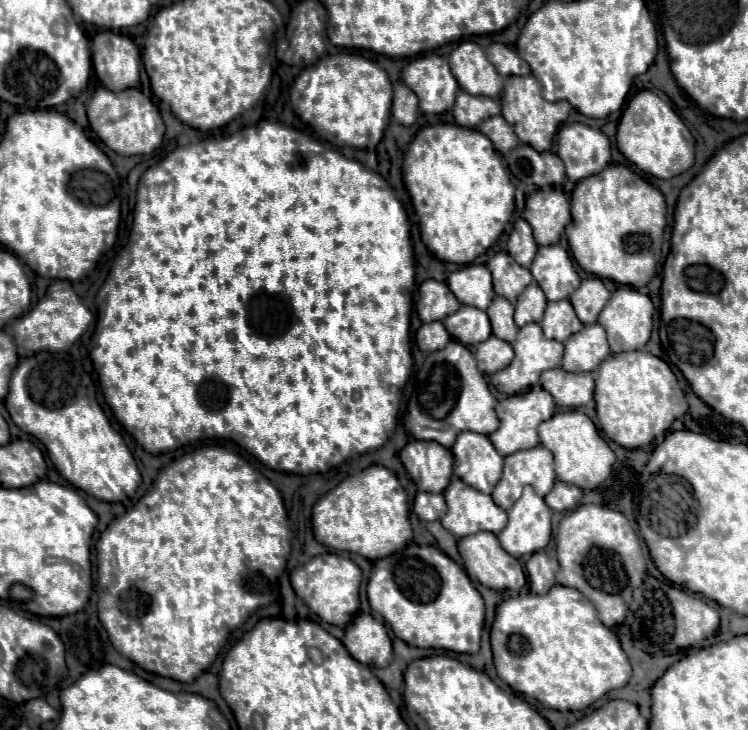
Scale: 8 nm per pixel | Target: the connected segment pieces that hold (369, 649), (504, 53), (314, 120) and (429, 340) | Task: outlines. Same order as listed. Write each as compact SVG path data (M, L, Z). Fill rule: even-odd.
M358 613L356 619L346 627L342 639L350 655L370 667L386 667L392 659L392 641L384 623L374 619L370 613Z
M492 43L486 49L486 57L488 57L488 61L492 61L492 65L496 67L496 71L502 77L508 77L508 75L530 75L528 63L522 61L518 57L518 53L514 49L510 49L508 45L504 45L504 43Z
M344 51L326 55L316 65L306 67L294 79L290 101L296 115L330 145L374 149L390 121L392 83L378 63L357 52Z
M432 321L432 323L426 323L418 329L416 333L416 343L422 351L436 351L436 349L442 349L446 343L450 341L450 335L448 331L444 329L442 321Z

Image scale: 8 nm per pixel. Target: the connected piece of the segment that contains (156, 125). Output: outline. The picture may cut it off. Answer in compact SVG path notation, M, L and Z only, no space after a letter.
M98 87L86 109L90 127L118 155L148 155L162 143L164 121L160 111L140 89L124 89L120 93L114 93L106 87Z

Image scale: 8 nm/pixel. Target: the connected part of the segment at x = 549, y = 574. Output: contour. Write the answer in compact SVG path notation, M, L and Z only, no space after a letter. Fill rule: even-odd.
M536 551L530 561L526 563L528 569L528 579L530 579L530 589L532 593L544 595L554 587L554 577L558 573L558 561L556 557L548 555L546 551Z

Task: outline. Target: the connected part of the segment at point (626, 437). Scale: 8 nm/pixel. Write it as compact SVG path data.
M624 351L606 357L596 371L594 399L602 431L626 449L650 445L656 437L668 433L674 419L688 411L684 391L674 371L648 351Z

